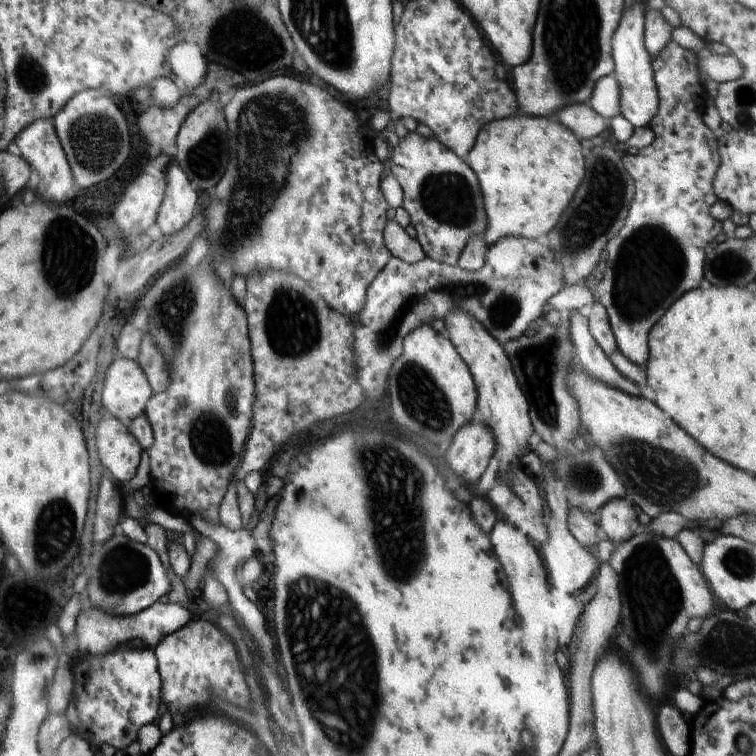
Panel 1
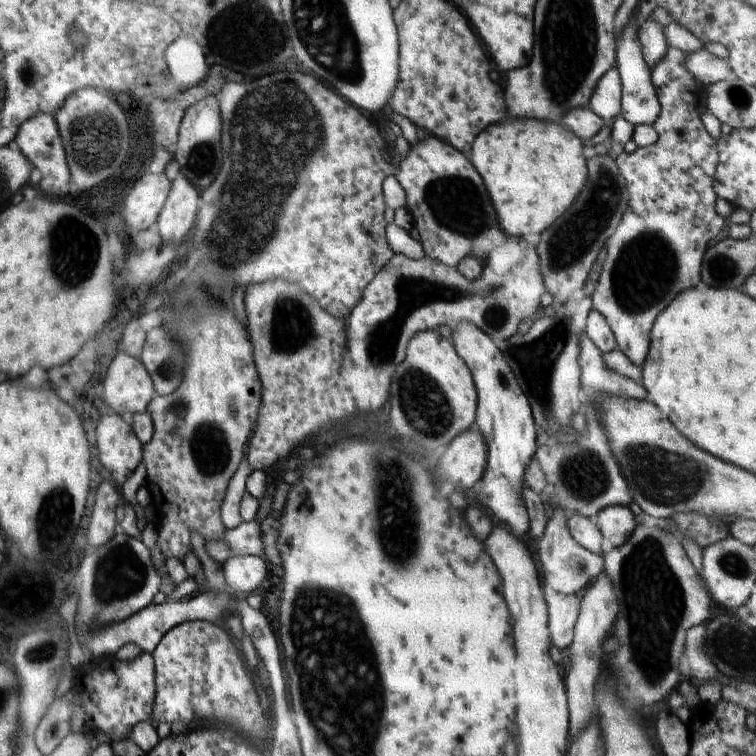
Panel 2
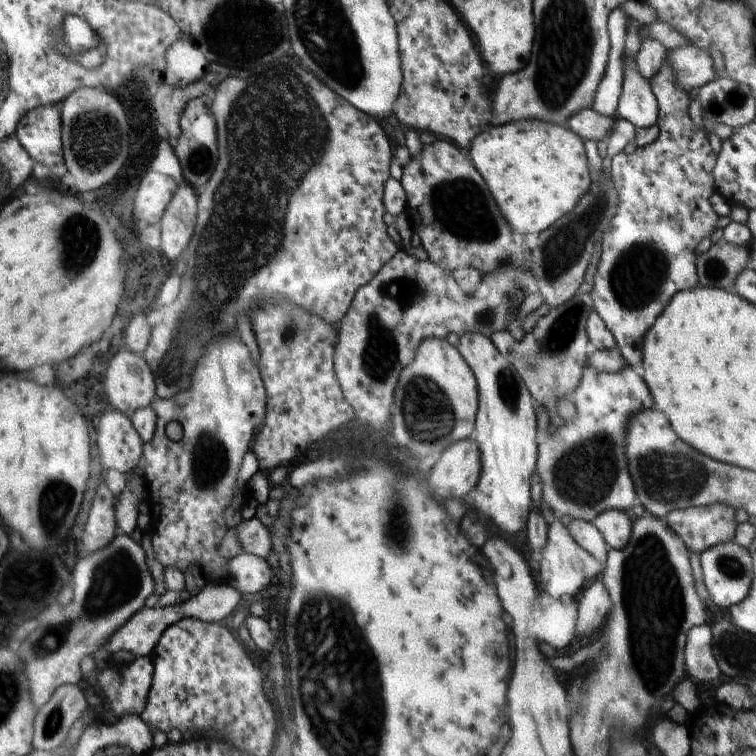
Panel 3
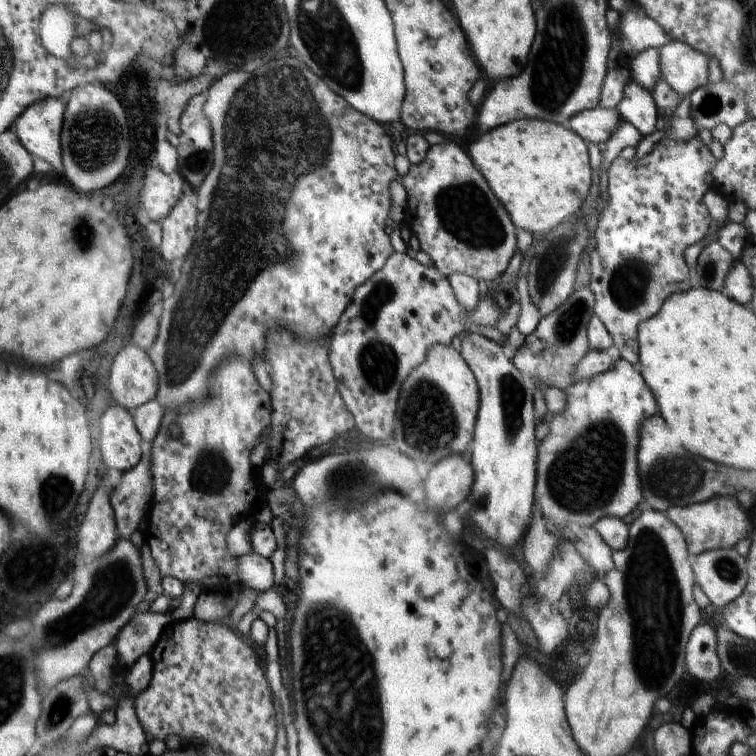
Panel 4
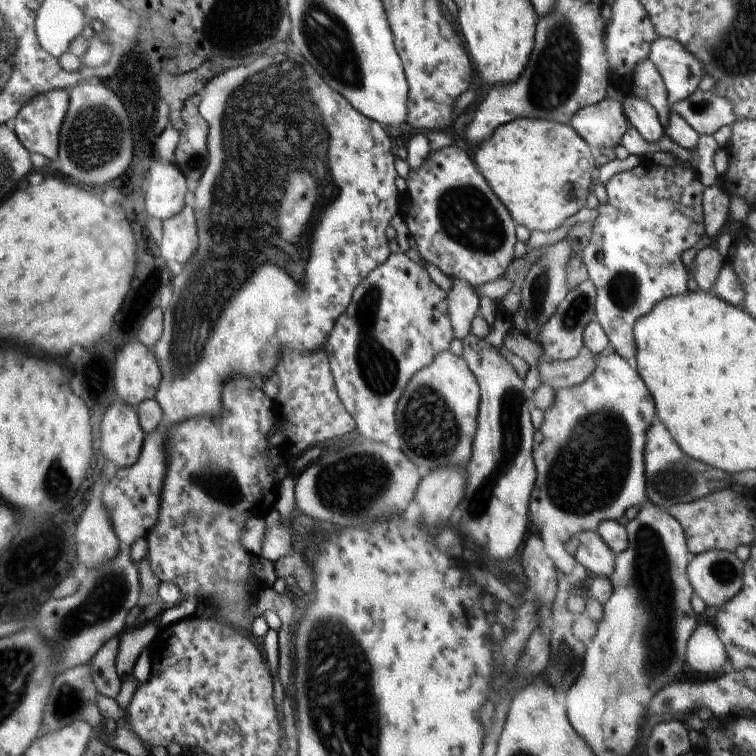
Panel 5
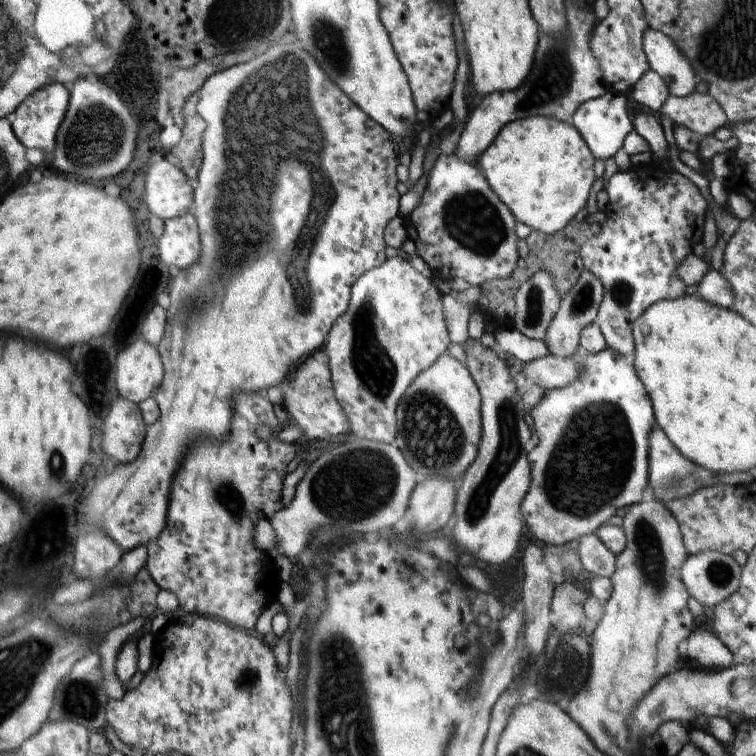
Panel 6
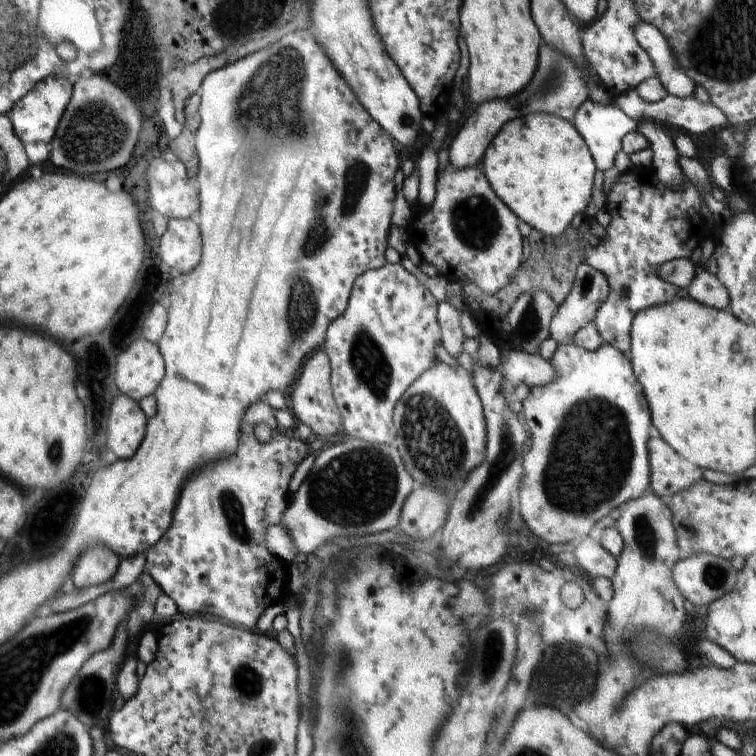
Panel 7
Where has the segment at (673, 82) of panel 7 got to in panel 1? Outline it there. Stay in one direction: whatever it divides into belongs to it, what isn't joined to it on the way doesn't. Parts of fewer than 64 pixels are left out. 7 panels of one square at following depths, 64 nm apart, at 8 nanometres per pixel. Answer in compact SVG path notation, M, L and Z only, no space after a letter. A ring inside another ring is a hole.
M701 53L699 54L698 66L699 70L706 72L706 76L720 83L742 79L742 74L744 74L744 66L731 53L726 55Z

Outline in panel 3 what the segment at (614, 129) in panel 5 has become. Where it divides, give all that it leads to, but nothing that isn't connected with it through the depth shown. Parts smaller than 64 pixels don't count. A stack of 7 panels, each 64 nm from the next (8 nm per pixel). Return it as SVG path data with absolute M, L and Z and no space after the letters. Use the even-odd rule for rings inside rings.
M585 109L574 112L568 118L568 128L575 132L581 139L602 140L613 128L614 120L598 114L594 109Z

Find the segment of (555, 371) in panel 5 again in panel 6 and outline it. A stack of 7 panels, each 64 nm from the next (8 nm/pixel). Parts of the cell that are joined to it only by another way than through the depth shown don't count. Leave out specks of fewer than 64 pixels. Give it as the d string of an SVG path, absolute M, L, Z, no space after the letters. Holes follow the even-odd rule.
M552 355L532 359L522 366L522 376L544 389L559 389L576 382L580 374L578 362L571 357L556 358Z

